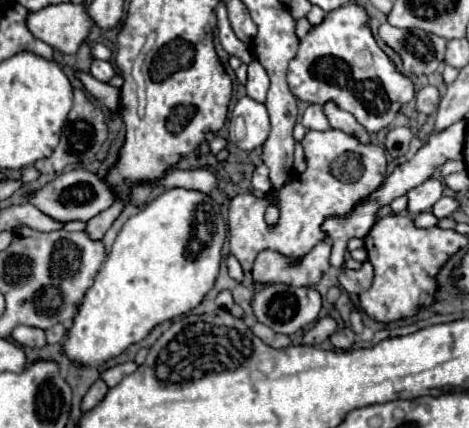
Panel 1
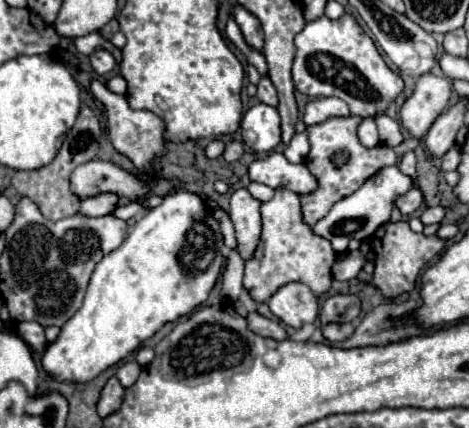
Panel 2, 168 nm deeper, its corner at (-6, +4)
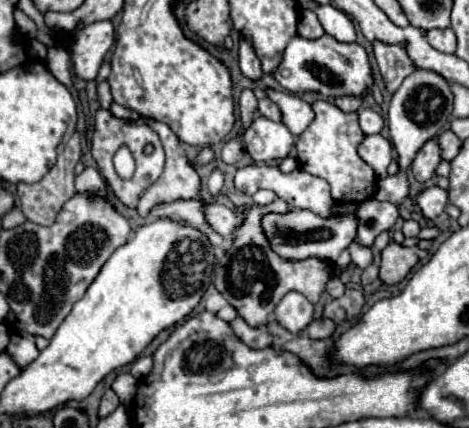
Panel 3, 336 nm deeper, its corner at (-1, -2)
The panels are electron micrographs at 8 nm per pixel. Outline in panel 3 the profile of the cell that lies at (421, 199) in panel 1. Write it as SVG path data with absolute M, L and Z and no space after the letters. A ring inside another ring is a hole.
M368 199L356 207L356 219L358 219L358 237L356 239L362 245L370 247L382 231L388 231L396 223L398 207L388 201L380 203L376 199Z

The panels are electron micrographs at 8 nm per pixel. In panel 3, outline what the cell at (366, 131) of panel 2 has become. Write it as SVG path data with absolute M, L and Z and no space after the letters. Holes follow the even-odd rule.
M368 135L358 147L358 155L374 169L380 179L388 175L386 167L392 161L392 145L388 139L382 135Z

